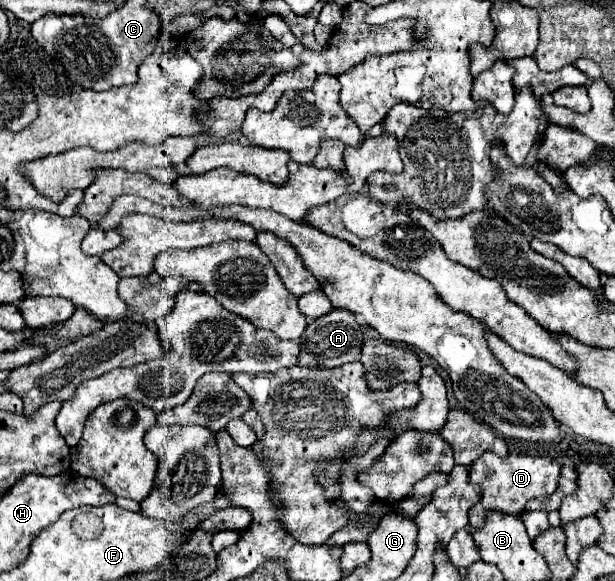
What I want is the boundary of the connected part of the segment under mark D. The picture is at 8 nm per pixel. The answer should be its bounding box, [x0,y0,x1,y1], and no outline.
[468,452,560,528]

